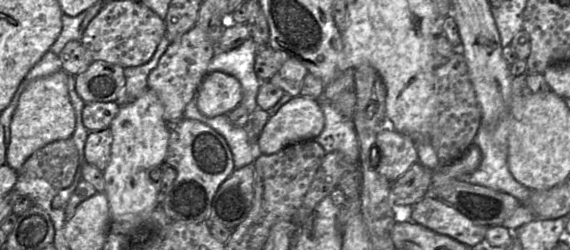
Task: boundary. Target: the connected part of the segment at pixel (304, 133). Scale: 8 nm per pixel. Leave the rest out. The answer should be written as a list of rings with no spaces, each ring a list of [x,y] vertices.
[[[302,96],[292,97],[271,115],[256,139],[259,154],[275,154],[286,146],[315,139],[324,128],[320,100]]]

